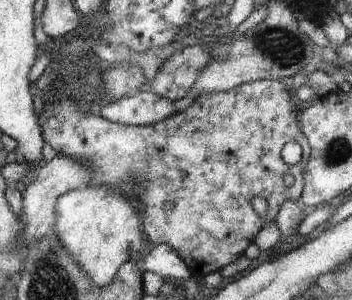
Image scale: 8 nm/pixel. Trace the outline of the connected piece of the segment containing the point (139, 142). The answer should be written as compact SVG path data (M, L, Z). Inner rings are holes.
M261 80L251 83L243 84L234 90L225 93L210 93L205 95L199 95L183 112L175 112L174 115L166 117L163 121L158 121L153 125L121 125L118 123L108 122L93 112L87 112L87 109L78 106L76 100L70 98L62 98L61 100L54 101L52 94L47 90L44 98L44 110L38 123L42 128L42 138L49 146L52 146L57 154L69 156L71 159L77 159L84 165L87 165L92 170L92 182L89 186L98 187L99 185L111 185L116 191L125 193L132 202L135 202L135 206L138 207L139 212L143 212L143 235L148 240L150 245L168 245L172 250L175 250L179 255L179 258L187 264L187 268L193 272L192 278L204 278L211 272L217 272L235 262L239 256L243 256L245 250L249 245L254 243L257 232L267 224L267 222L275 222L277 212L281 209L281 206L287 202L288 199L299 202L302 196L302 189L304 186L303 174L305 166L310 158L310 147L308 141L300 130L299 115L295 107L291 104L291 94L285 90L285 86L281 81L275 80ZM289 142L296 142L303 149L303 157L301 161L295 165L287 165L282 158L282 149L285 144ZM94 172L99 172L101 178L98 180L93 179ZM291 174L295 179L295 183L291 188L287 188L284 184L284 175ZM254 196L261 196L267 201L267 215L265 218L257 215L257 212L252 208L251 200Z

